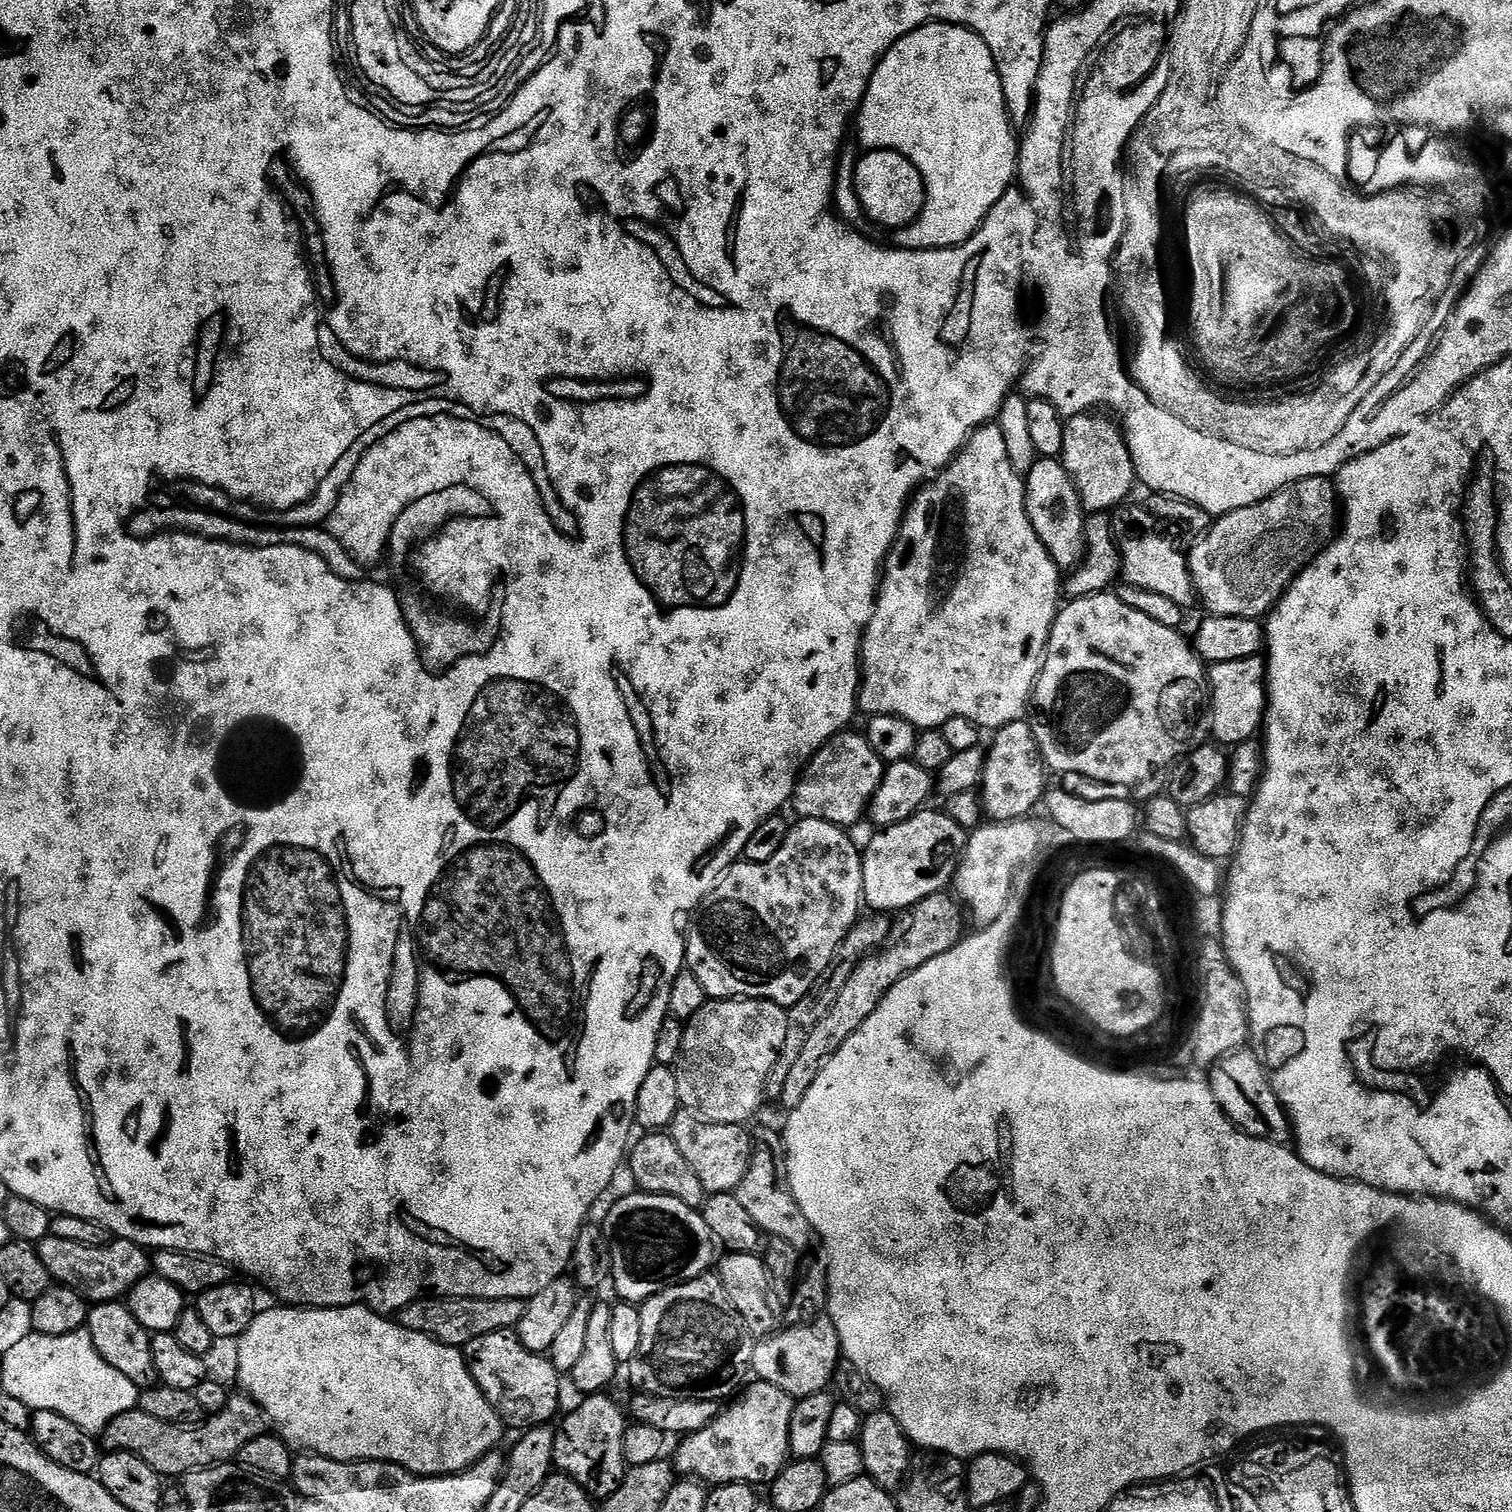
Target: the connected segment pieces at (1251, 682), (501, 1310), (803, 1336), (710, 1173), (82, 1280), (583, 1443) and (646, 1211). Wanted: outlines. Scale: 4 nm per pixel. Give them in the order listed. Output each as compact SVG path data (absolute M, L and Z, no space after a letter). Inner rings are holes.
M1263 655L1251 656L1238 658L1238 662L1211 665L1206 672L1206 692L1210 697L1210 712L1212 708L1212 740L1220 746L1235 746L1253 739L1261 731L1264 713L1268 707L1265 657Z
M427 1296L425 1300L416 1300L406 1305L398 1314L398 1323L406 1330L414 1330L426 1334L443 1344L449 1344L451 1348L463 1349L465 1344L482 1334L494 1334L495 1332L507 1332L515 1329L516 1324L522 1318L522 1310L525 1301L514 1298L454 1298L453 1296Z
M826 1314L812 1321L811 1324L794 1324L785 1330L777 1330L771 1336L765 1336L753 1347L751 1371L756 1380L770 1382L770 1386L778 1386L786 1395L793 1398L809 1396L825 1391L833 1383L836 1365L842 1359L840 1339L834 1322Z
M681 1107L678 1114L674 1114L670 1135L674 1146L682 1150L686 1162L690 1162L690 1170L702 1181L705 1193L722 1194L735 1193L736 1188L746 1176L752 1157L753 1133L743 1124L715 1124L709 1120L702 1120L695 1112Z
M49 1234L36 1245L36 1249L57 1285L74 1290L92 1304L107 1304L127 1297L129 1290L150 1272L149 1253L129 1240L116 1238L107 1248L103 1248L66 1242Z
M588 1394L555 1429L553 1465L563 1475L574 1478L586 1494L597 1501L604 1500L624 1481L626 1465L622 1454L622 1438L629 1426L626 1412L608 1394ZM625 1416L625 1420L624 1420Z
M635 1190L610 1211L609 1218L603 1224L603 1231L609 1246L610 1284L616 1287L620 1295L617 1297L630 1304L639 1305L670 1286L705 1275L718 1256L718 1244L706 1226L703 1211L686 1206L686 1202L678 1202L678 1198L669 1196Z

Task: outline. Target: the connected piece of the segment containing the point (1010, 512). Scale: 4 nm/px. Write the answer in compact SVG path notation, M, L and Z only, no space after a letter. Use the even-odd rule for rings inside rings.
M989 422L969 436L958 455L948 463L943 472L927 481L913 495L908 511L904 513L904 521L900 523L900 533L884 560L882 579L876 594L876 609L872 611L860 645L862 679L858 708L861 713L864 712L868 716L890 714L906 718L906 722L913 724L917 730L939 728L955 716L970 718L970 722L974 722L982 730L999 730L1010 722L1025 719L1030 708L1032 689L1036 686L1040 668L1044 665L1044 654L1048 651L1052 623L1056 620L1056 613L1062 604L1062 572L1050 558L1046 546L1038 538L1030 522L1028 507L1024 505L1025 487L1025 477L1016 472L1014 466L1010 466L1010 458L1006 454L1006 440L1002 438L999 423Z

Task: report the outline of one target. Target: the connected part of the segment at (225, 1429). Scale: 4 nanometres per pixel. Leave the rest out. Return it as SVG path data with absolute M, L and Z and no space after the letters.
M247 1394L239 1395L229 1395L222 1411L209 1415L199 1424L191 1426L167 1424L158 1418L150 1418L150 1414L139 1410L118 1414L118 1418L114 1418L103 1432L99 1433L98 1440L105 1453L134 1454L142 1458L142 1462L146 1462L146 1466L150 1466L162 1478L183 1478L189 1472L196 1472L200 1468L214 1468L217 1464L227 1464L239 1457L246 1442L254 1442L254 1438L263 1436L266 1432L264 1411Z

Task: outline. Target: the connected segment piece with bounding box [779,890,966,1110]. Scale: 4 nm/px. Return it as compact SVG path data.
M951 891L935 892L932 896L926 897L918 908L919 910L909 915L913 916L905 922L901 932L899 929L884 947L869 952L862 962L858 962L854 974L846 978L846 986L842 986L842 994L834 998L834 1006L826 1010L826 1014L814 1026L813 1032L806 1037L806 1043L803 1044L802 1051L798 1053L798 1059L794 1061L794 1066L786 1077L786 1086L782 1086L779 1103L785 1104L785 1109L791 1110L800 1105L806 1090L814 1086L814 1078L818 1078L826 1062L844 1045L846 1038L855 1034L862 1026L862 1022L866 1022L866 1018L874 1014L881 998L899 980L906 978L906 974L918 970L918 966L926 966L926 962L938 958L938 954L946 954L946 950L950 950L964 939L966 909Z

